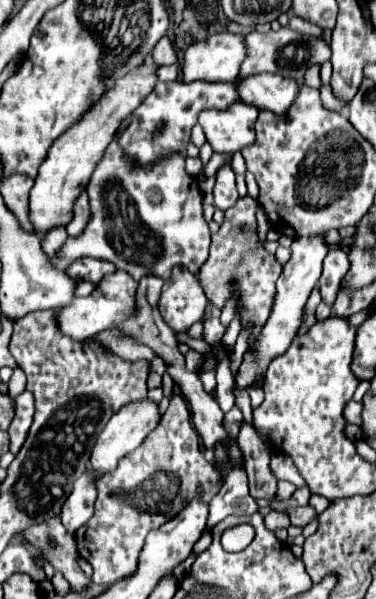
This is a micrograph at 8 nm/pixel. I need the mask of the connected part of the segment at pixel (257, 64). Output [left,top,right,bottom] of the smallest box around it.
[239,28,331,82]

